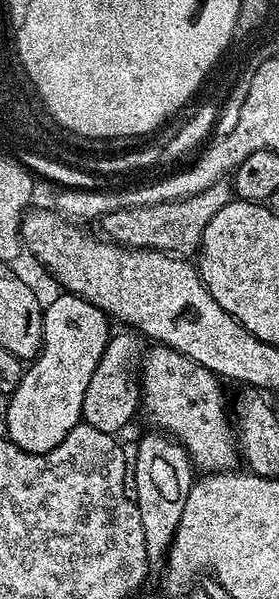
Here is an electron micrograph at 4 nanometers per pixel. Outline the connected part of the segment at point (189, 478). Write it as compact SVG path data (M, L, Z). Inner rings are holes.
M149 433L139 440L138 451L132 454L132 497L143 525L147 567L161 571L184 512L184 500L188 500L188 492L196 481L196 470L185 448L169 434Z

